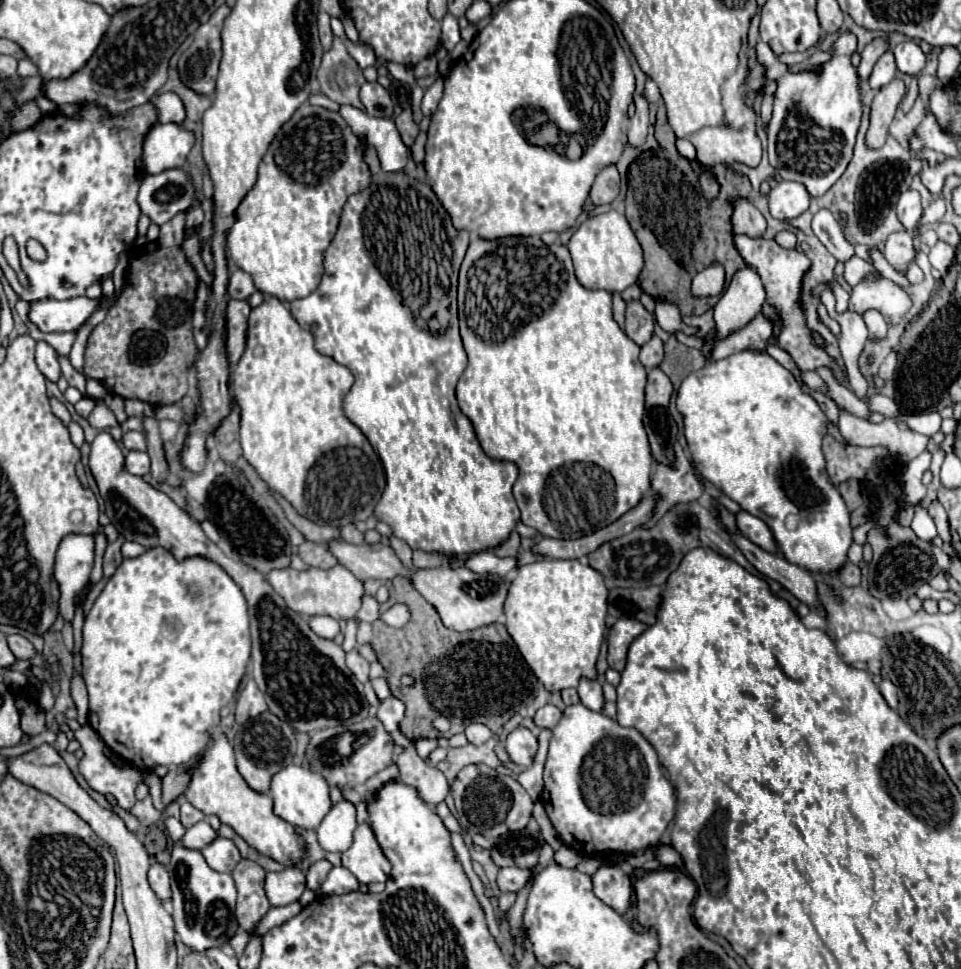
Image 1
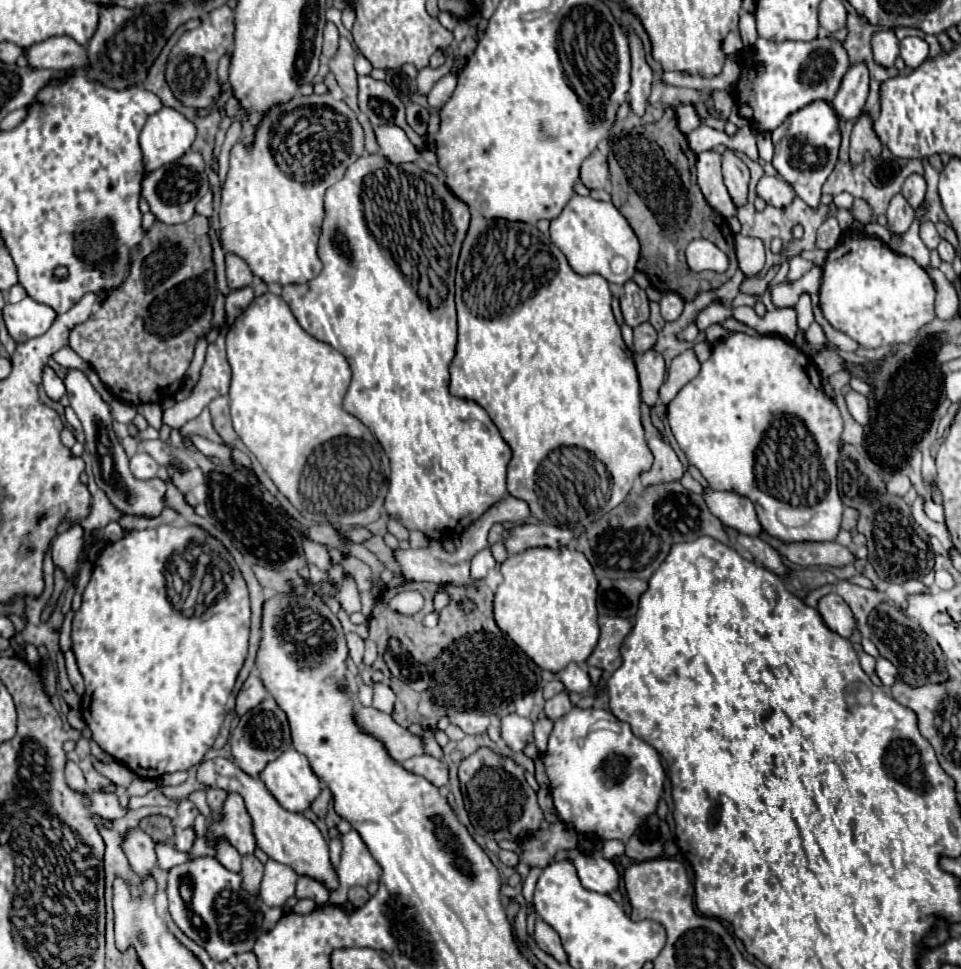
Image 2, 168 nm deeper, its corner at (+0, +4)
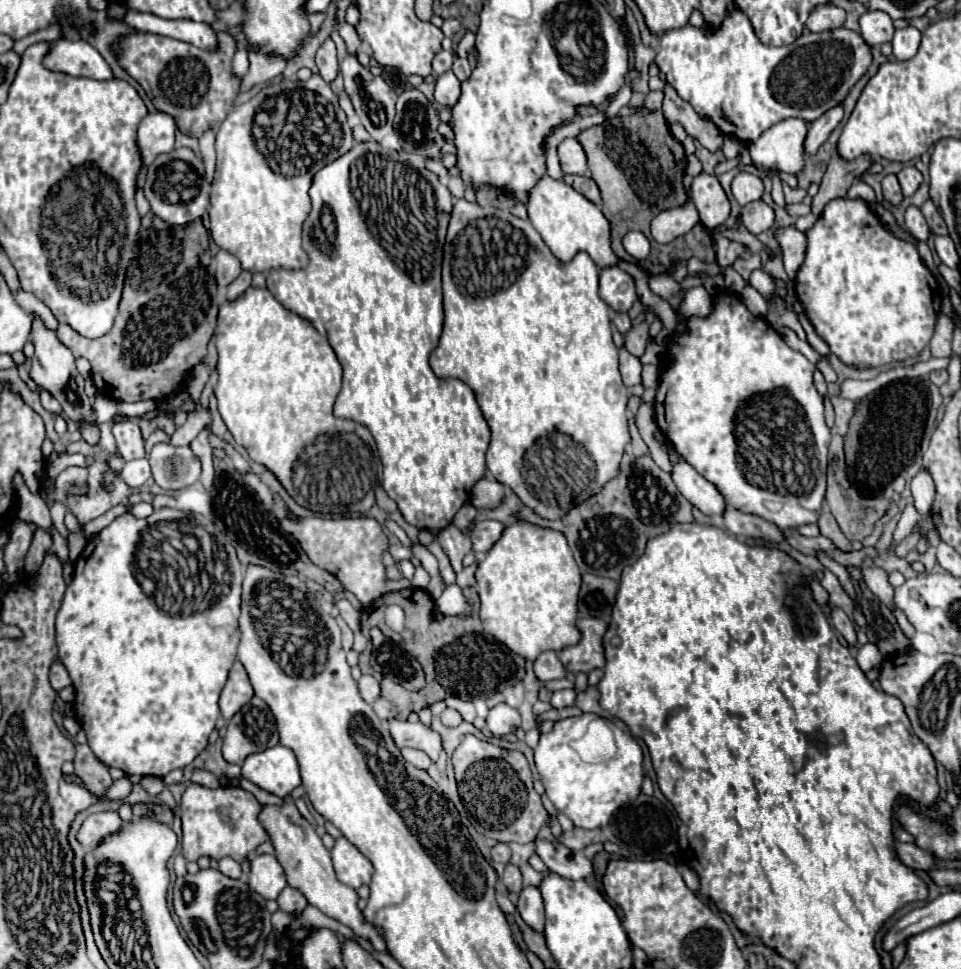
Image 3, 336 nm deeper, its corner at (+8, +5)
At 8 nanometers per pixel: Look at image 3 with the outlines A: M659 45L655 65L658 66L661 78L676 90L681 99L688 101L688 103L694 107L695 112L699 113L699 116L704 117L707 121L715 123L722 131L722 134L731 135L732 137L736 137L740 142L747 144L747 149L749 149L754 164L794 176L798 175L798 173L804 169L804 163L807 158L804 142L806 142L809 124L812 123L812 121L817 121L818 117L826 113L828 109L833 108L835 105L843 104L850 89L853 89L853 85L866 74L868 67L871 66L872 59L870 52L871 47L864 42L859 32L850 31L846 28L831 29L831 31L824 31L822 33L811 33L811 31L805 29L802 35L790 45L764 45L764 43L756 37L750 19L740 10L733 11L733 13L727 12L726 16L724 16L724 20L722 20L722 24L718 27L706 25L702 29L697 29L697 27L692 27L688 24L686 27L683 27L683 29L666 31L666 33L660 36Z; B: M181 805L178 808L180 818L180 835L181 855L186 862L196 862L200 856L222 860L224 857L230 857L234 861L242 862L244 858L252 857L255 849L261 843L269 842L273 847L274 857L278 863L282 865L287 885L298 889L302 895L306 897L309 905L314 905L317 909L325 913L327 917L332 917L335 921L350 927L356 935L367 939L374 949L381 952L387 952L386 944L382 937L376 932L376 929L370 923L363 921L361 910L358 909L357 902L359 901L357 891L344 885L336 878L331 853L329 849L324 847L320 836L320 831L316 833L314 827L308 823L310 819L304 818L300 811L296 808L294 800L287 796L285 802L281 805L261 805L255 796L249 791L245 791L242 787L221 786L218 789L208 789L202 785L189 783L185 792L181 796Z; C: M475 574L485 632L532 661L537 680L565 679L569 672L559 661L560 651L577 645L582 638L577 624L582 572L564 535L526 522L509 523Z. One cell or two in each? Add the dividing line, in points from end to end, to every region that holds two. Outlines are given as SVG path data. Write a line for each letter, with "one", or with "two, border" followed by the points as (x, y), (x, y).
A: two, border (809, 123), (797, 117), (779, 120), (767, 128), (755, 140), (747, 144)
B: two, border (262, 805), (259, 809), (257, 820), (269, 841)
C: two, border (558, 654), (553, 650), (547, 649), (532, 661)

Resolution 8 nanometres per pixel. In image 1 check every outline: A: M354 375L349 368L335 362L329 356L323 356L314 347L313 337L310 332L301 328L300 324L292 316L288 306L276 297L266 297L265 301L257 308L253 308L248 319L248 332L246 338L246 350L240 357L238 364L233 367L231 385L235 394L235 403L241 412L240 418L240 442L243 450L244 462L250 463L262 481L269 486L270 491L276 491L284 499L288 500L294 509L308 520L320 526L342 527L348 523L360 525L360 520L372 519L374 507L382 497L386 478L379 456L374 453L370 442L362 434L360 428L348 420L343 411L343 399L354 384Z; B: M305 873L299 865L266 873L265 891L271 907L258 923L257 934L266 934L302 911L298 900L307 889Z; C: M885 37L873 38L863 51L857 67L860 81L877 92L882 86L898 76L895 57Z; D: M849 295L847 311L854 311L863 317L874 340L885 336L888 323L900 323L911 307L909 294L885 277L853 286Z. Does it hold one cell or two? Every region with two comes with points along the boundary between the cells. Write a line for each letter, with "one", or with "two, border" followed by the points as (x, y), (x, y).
A: one
B: two, border (298, 902), (292, 901), (285, 905), (271, 907)
C: two, border (890, 50), (888, 49), (875, 62), (865, 83)
D: two, border (862, 315), (867, 309), (874, 307), (888, 322)

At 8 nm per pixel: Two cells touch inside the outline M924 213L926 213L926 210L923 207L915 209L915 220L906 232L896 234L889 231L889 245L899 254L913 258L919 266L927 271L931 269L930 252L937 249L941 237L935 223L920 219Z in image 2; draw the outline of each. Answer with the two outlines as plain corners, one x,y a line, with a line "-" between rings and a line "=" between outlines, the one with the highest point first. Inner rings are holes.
923,207
915,209
915,220
910,224
910,227
906,232
896,234
889,231
889,245
891,246
891,249
897,251
899,254
913,258
919,266
922,266
922,268
925,268
927,271
931,269
931,250
925,246
919,235
920,217
922,217
924,213
926,213
926,210
=
920,219
919,235
929,250
937,249
941,241
940,233
938,232
935,223
930,220

